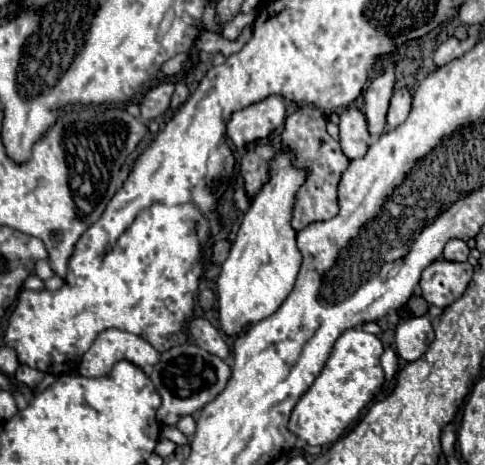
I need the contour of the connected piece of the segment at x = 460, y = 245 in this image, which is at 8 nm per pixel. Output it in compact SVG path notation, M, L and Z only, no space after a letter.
M451 239L445 249L443 249L443 259L447 261L467 261L469 257L469 247L465 245L465 241L459 241L459 239Z

